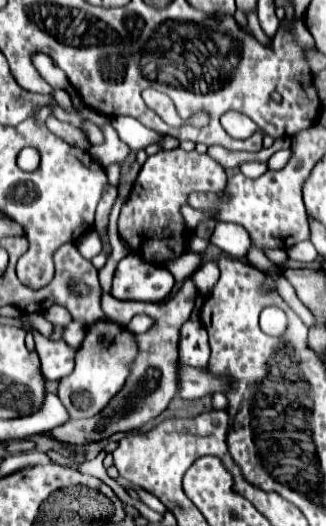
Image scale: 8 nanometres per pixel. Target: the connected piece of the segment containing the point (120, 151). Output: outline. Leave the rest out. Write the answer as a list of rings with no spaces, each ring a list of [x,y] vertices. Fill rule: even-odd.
[[[107,122],[107,124],[101,128],[101,132],[103,132],[105,140],[103,140],[103,144],[89,148],[91,158],[93,158],[97,164],[101,164],[103,168],[107,168],[107,166],[111,166],[111,164],[123,162],[125,156],[130,154],[130,149],[127,148],[125,142],[119,140],[117,130],[111,126],[111,122]]]

